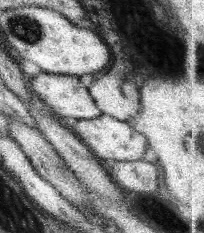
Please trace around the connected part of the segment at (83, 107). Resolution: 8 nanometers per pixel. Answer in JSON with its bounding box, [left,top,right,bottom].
[30,71,102,120]

